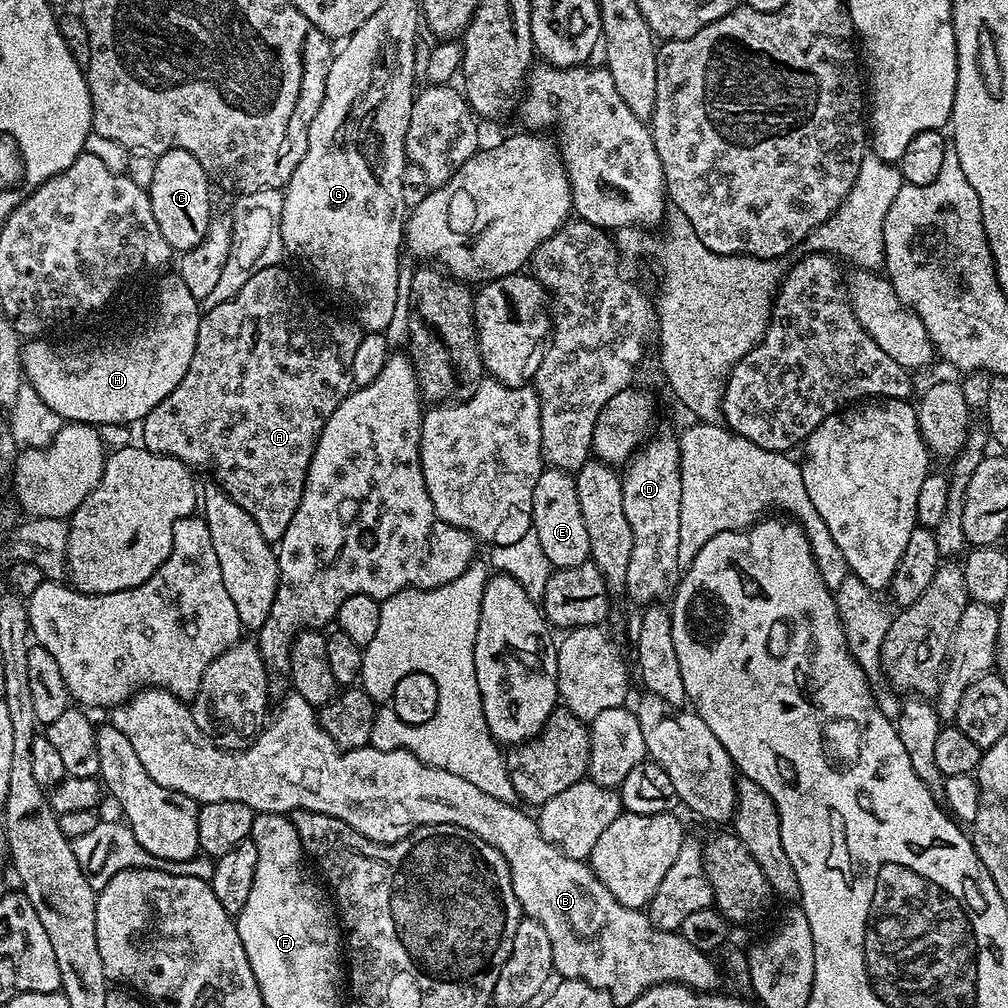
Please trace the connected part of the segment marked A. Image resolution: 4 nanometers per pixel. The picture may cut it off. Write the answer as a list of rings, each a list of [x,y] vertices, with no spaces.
[[[273,266],[258,270],[258,274],[249,276],[241,284],[240,289],[226,302],[218,306],[207,309],[200,317],[198,326],[198,342],[194,342],[194,358],[190,358],[190,367],[186,369],[186,374],[182,374],[182,382],[150,410],[150,414],[142,421],[144,427],[143,447],[152,452],[157,452],[163,456],[172,456],[175,460],[182,461],[183,464],[191,466],[193,469],[204,468],[207,464],[212,464],[212,472],[215,483],[219,484],[228,497],[254,522],[258,522],[258,530],[262,530],[262,538],[269,542],[279,542],[282,534],[286,534],[286,526],[290,526],[290,518],[294,518],[294,510],[298,510],[298,502],[302,498],[302,490],[306,482],[308,467],[312,461],[312,455],[316,449],[318,438],[334,410],[338,410],[340,403],[348,397],[354,385],[352,383],[352,367],[354,366],[354,350],[358,350],[358,342],[362,342],[365,333],[355,319],[343,320],[340,316],[335,316],[332,312],[323,312],[316,308],[312,300],[304,297],[304,292],[300,289],[300,284],[284,268]]]

